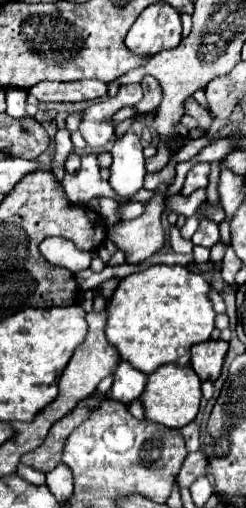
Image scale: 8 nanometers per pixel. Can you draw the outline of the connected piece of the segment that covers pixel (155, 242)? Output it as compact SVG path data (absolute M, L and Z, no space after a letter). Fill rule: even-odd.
M160 184L160 194L146 202L144 214L134 220L122 220L120 230L116 230L116 234L110 238L124 252L126 262L132 266L142 264L164 246L164 228L160 224L160 218L164 212L162 206L166 188L166 184Z

